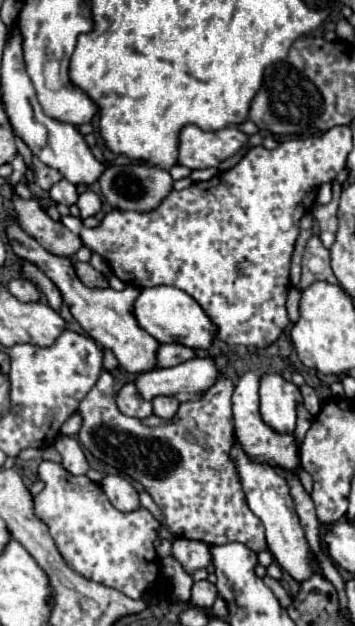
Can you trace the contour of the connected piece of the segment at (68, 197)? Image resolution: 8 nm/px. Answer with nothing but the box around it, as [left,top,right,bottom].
[50,178,78,206]

